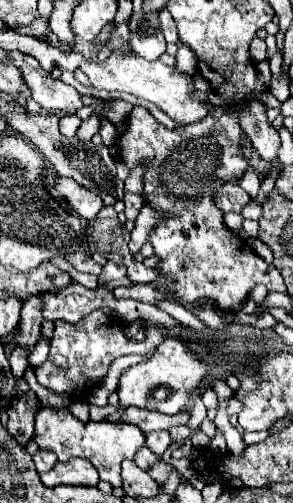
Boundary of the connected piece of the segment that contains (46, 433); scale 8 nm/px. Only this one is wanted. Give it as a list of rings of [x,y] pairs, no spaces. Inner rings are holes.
[[[42,407],[36,413],[36,427],[34,437],[36,445],[40,449],[50,449],[58,455],[58,461],[68,461],[74,457],[88,459],[96,469],[100,479],[110,481],[114,487],[120,487],[120,463],[124,459],[132,459],[134,453],[144,445],[144,431],[138,425],[132,423],[94,423],[94,421],[80,421],[74,417],[66,407],[64,409],[52,409]]]

